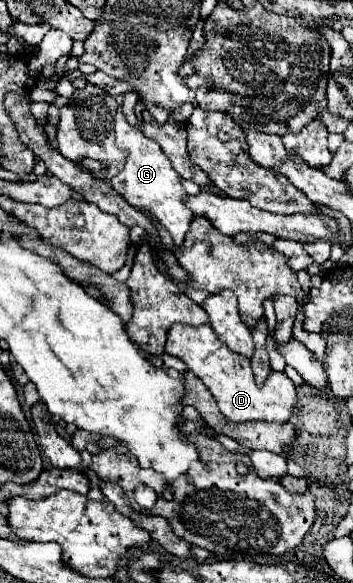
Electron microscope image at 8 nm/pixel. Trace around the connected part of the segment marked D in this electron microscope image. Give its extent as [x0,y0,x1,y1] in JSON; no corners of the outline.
[166,325,296,421]

